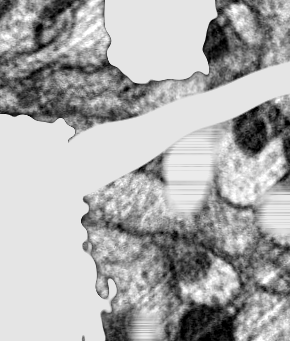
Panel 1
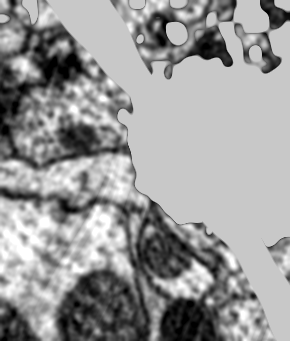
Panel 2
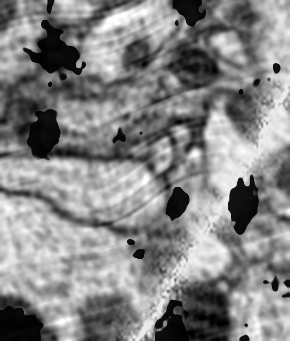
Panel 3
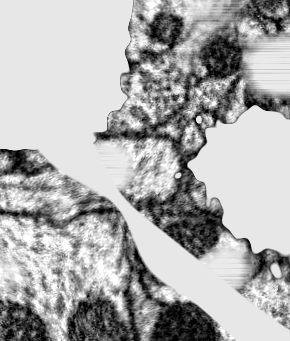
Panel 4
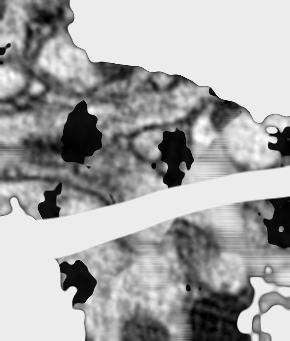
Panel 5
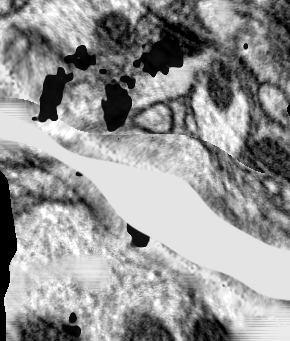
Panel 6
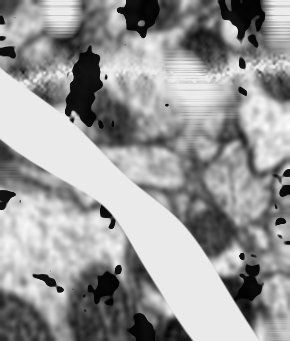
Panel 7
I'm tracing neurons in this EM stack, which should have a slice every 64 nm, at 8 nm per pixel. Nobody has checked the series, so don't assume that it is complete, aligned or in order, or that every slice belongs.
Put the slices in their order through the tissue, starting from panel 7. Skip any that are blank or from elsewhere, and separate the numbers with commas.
7, 2, 4, 3, 1, 6, 5

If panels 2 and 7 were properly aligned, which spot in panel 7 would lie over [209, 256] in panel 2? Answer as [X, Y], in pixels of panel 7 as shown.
[246, 237]

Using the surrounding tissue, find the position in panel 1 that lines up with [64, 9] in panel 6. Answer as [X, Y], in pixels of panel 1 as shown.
[84, 36]

